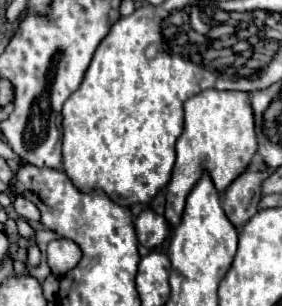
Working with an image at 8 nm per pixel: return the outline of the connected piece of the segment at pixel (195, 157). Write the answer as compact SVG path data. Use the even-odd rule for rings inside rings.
M204 90L184 102L184 130L176 140L176 164L172 178L166 186L166 218L172 226L178 224L188 192L200 180L202 172L208 172L222 192L228 182L244 170L256 154L256 132L254 132L254 112L248 100L248 92L240 90Z

